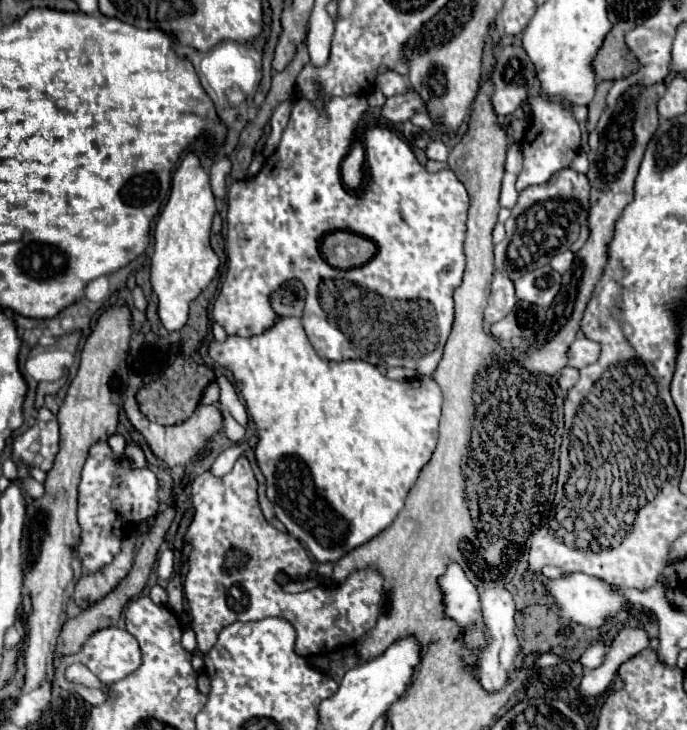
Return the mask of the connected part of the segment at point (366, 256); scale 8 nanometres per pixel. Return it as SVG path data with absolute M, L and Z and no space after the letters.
M326 235L322 241L324 259L338 269L352 269L368 263L376 255L376 245L350 245L350 235Z

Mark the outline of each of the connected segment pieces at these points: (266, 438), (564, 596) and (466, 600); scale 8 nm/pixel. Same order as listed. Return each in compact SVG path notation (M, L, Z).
M278 317L278 321L268 327L264 333L254 335L254 337L236 337L228 335L224 341L212 339L208 345L208 355L222 367L230 369L236 381L236 389L240 391L240 396L246 401L248 415L256 423L258 429L258 445L256 445L256 461L266 475L266 487L268 487L268 499L274 505L276 517L284 523L288 533L302 541L306 549L312 553L312 557L320 563L336 563L340 557L344 557L352 547L360 547L360 543L366 543L372 539L372 535L378 535L392 519L396 519L400 507L404 507L404 499L416 483L420 475L420 467L428 463L436 439L438 439L438 419L440 419L440 407L442 407L442 391L438 383L432 377L414 377L412 381L394 381L388 379L384 373L378 371L378 367L360 361L360 359L348 359L348 361L326 361L322 359L312 343L306 337L304 325L300 317Z
M570 573L564 579L554 579L554 581L548 583L546 589L556 599L560 615L574 621L574 623L580 623L584 627L600 629L610 615L614 615L620 609L630 609L626 599L622 599L618 593L614 593L608 583L604 583L596 577L584 575L584 573Z
M450 563L448 571L440 577L440 587L444 591L446 615L460 623L464 629L466 647L482 651L484 637L484 619L480 611L478 589L466 579L458 563Z

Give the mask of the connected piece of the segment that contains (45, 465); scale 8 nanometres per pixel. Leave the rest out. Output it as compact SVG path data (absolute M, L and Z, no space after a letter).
M46 407L38 409L36 423L12 441L12 455L26 467L48 471L58 453L58 421Z

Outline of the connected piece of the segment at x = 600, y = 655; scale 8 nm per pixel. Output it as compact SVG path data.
M600 635L600 639L584 651L584 655L580 657L580 663L582 663L586 669L598 667L598 665L604 661L604 655L606 655L606 649L604 649L604 647L606 647L606 645L604 645L604 635Z

